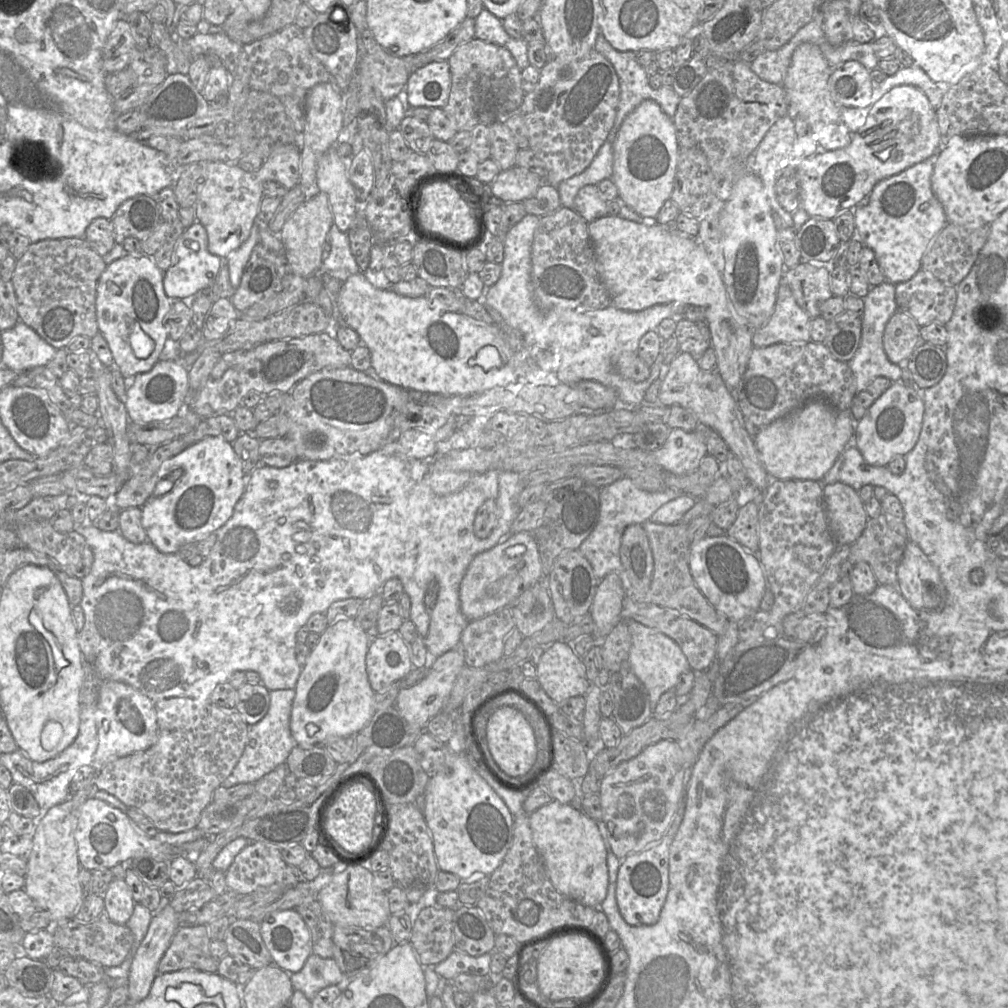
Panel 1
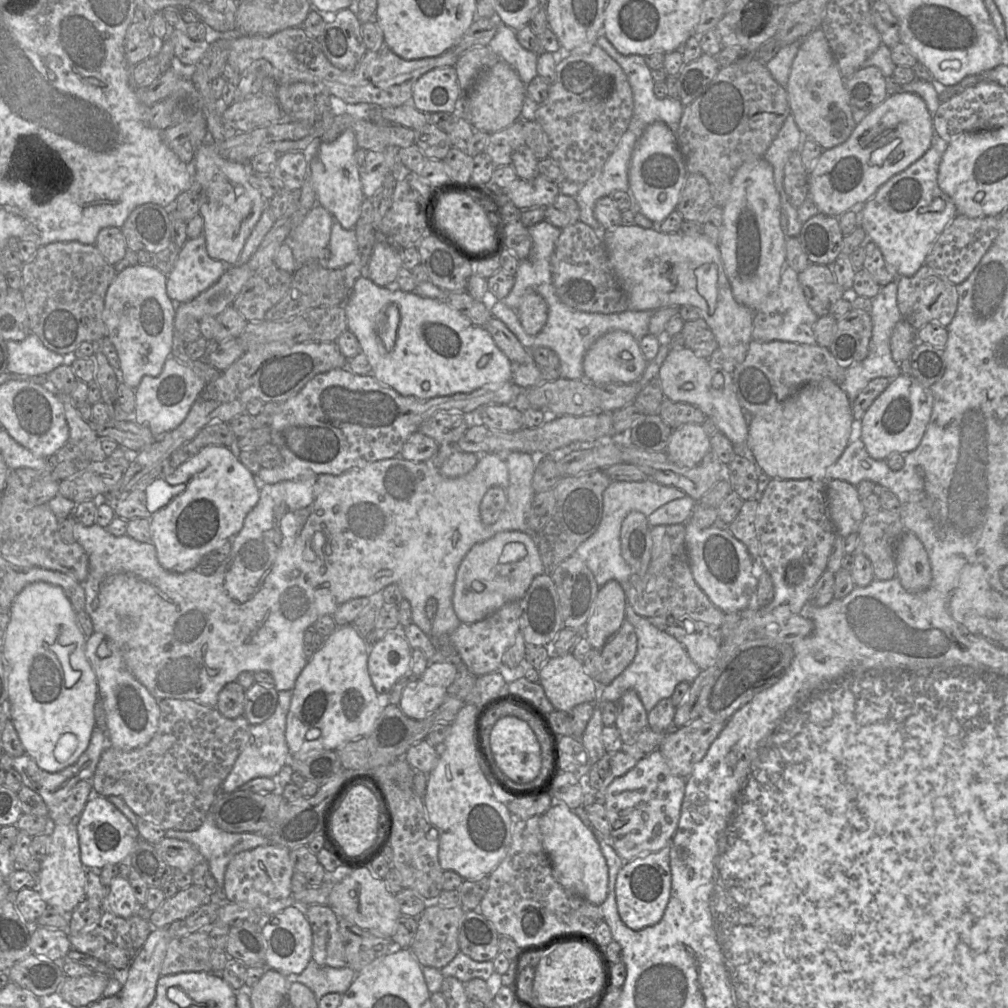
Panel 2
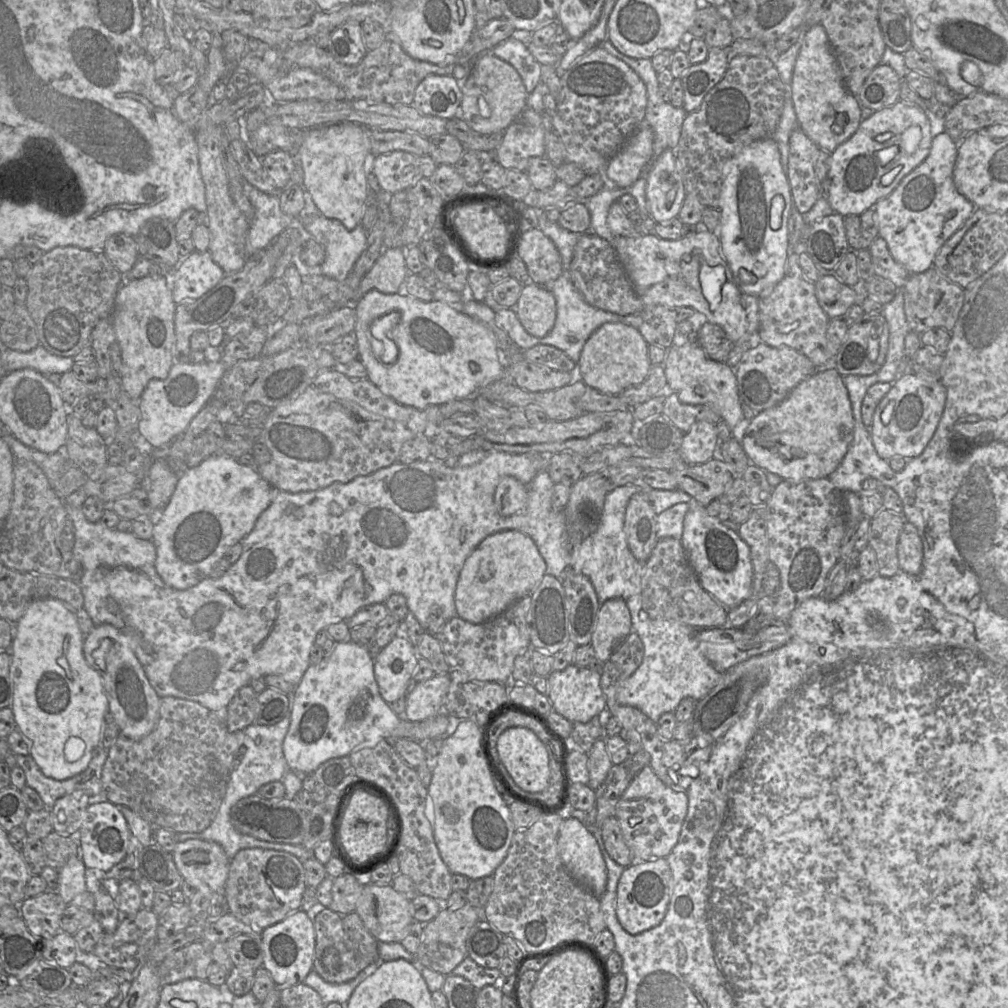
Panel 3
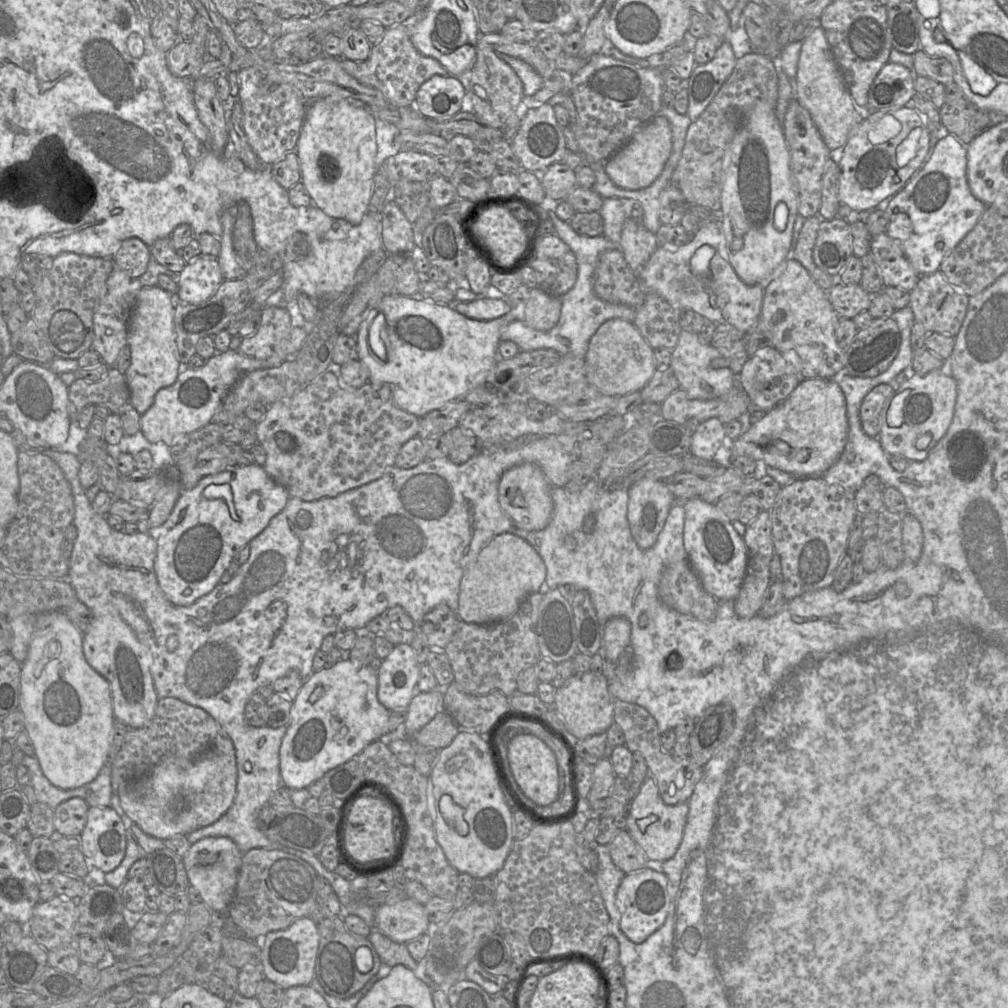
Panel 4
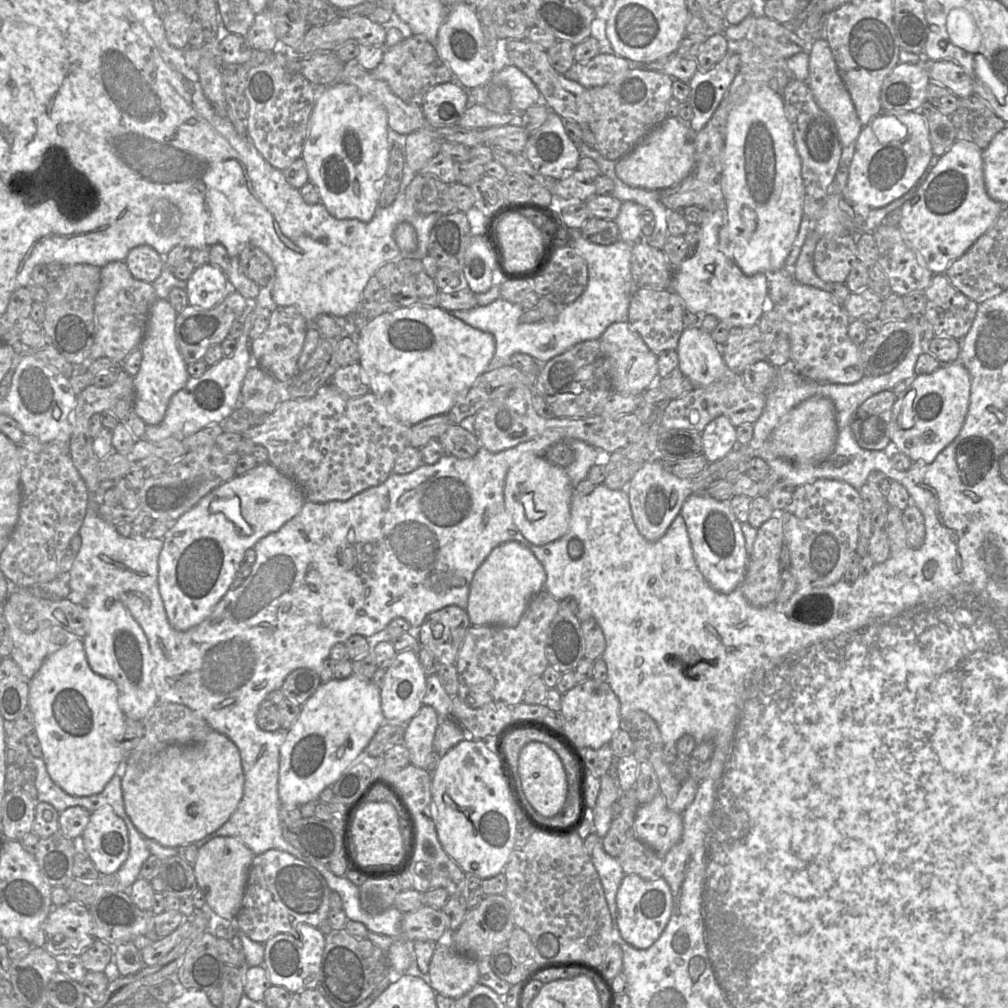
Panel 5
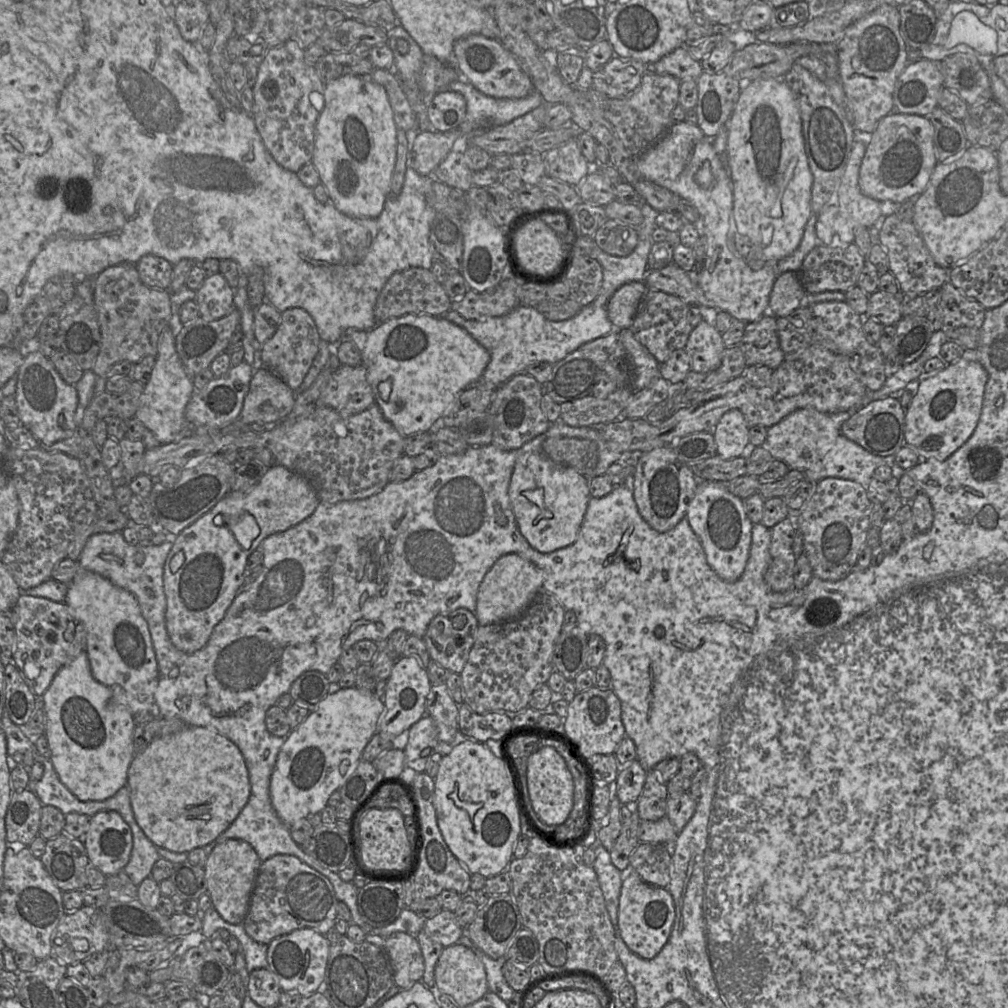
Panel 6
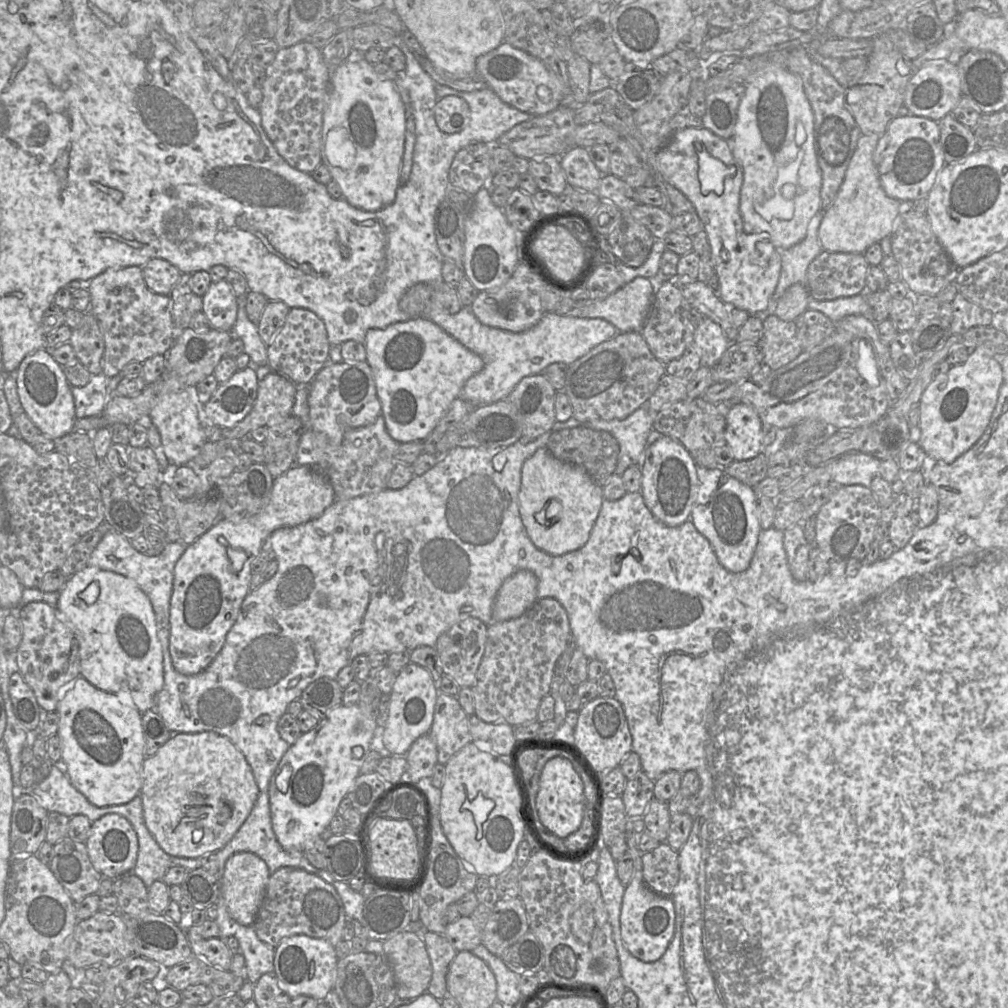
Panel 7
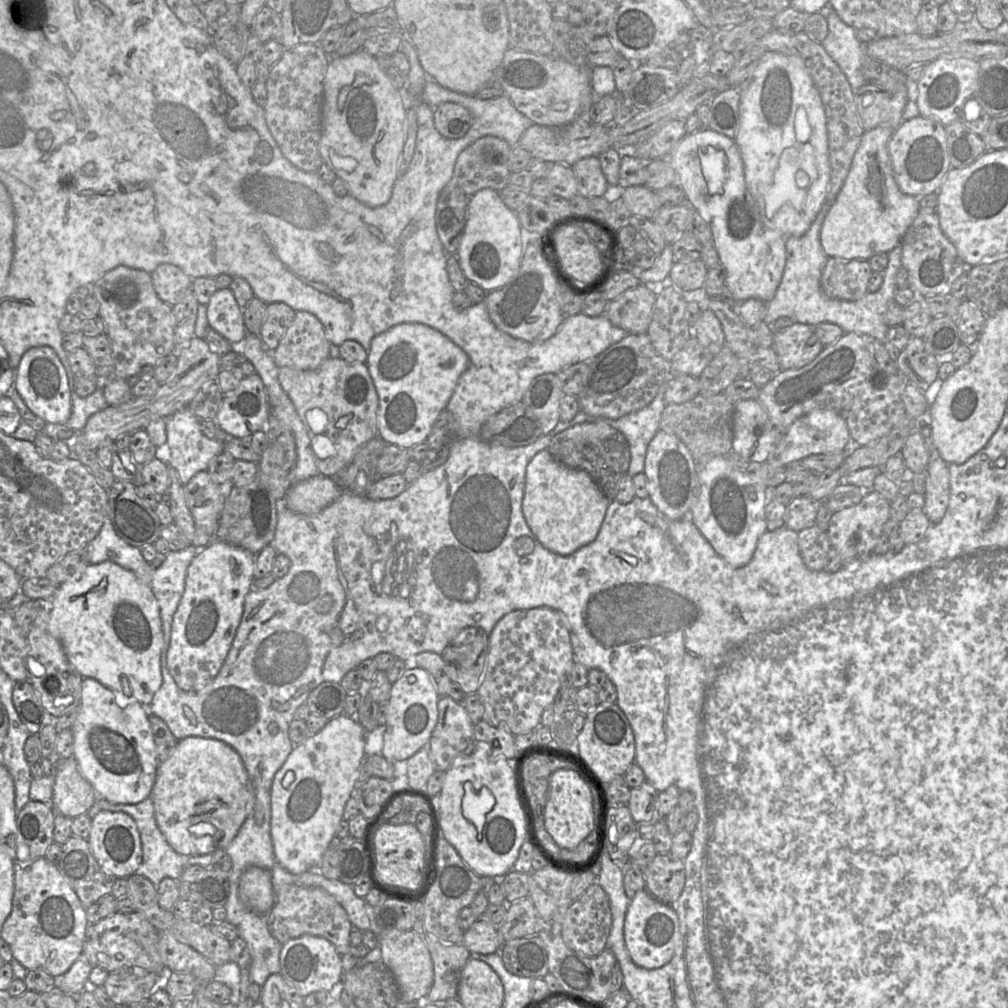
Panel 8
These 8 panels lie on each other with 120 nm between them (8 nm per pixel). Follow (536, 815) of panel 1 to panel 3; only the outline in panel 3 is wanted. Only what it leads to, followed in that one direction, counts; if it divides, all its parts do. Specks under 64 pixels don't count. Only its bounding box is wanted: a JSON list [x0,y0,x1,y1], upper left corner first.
[558,818,607,898]

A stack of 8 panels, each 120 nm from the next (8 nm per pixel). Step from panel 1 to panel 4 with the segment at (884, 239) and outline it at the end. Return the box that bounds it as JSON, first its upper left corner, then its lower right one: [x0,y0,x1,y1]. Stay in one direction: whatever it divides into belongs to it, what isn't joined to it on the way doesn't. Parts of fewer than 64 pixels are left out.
[885,134,987,276]

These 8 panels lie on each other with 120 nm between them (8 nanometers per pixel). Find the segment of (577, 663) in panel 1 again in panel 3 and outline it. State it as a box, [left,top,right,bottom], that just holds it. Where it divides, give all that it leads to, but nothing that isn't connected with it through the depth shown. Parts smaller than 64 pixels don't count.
[547,664,607,723]

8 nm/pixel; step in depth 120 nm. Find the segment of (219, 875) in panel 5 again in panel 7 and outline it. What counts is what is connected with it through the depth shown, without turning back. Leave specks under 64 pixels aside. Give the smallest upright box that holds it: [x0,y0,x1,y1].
[221,852,270,925]

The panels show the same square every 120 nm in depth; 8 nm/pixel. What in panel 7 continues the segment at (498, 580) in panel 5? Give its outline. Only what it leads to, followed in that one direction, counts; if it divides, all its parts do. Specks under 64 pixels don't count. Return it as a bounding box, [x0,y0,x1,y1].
[492,570,537,622]

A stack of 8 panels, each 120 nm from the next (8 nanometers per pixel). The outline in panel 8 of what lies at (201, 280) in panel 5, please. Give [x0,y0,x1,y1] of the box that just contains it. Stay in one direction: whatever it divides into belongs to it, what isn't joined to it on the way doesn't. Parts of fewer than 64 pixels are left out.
[206,289,247,345]

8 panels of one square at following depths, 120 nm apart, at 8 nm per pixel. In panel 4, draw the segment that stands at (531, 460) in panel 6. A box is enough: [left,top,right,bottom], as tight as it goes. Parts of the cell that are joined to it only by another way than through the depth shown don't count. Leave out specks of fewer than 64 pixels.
[498,463,552,531]

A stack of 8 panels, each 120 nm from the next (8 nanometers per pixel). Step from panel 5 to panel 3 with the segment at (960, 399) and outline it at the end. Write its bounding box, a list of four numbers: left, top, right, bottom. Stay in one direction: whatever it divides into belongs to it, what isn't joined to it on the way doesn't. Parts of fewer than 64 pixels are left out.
[869,374,947,460]

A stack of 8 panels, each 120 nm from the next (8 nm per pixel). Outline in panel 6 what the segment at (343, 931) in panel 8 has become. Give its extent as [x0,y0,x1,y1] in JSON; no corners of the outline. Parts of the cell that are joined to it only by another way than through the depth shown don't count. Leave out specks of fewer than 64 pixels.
[242,854,338,946]

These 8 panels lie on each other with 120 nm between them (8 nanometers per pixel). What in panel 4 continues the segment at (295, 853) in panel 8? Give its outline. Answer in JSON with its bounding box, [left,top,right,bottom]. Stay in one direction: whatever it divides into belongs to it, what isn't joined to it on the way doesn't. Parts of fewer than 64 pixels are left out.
[280,659,389,790]

